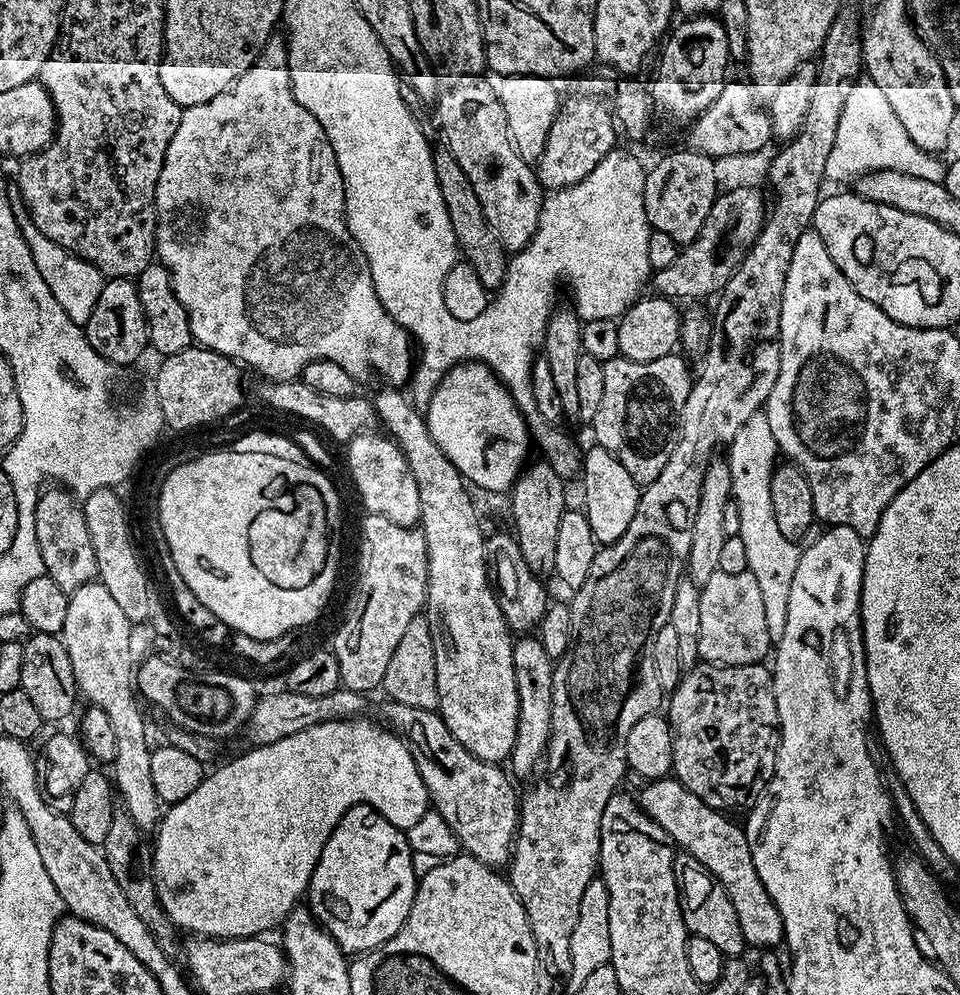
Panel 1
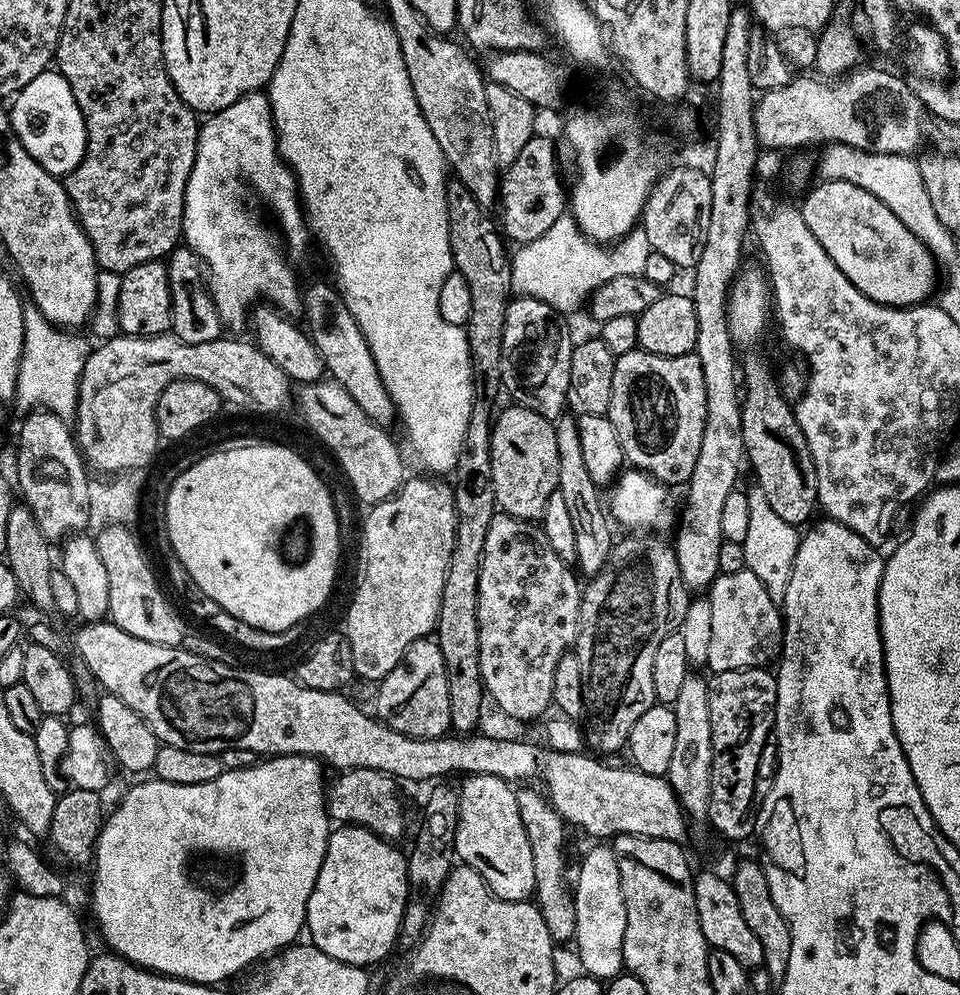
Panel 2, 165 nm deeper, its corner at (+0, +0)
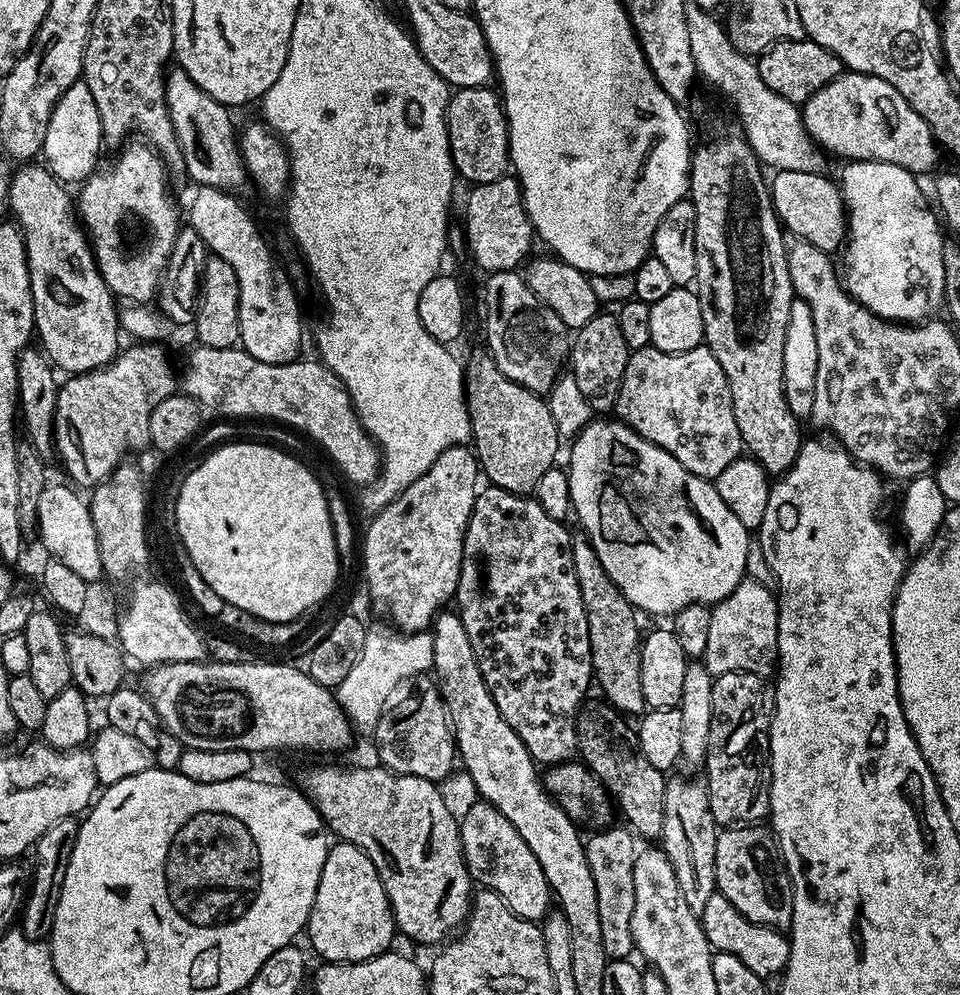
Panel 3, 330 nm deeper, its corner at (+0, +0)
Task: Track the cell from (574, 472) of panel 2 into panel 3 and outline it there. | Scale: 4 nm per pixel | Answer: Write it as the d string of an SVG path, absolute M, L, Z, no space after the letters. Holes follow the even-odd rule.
M583 534L572 537L572 557L574 574L578 574L578 590L582 590L582 606L586 606L586 622L590 630L590 650L592 651L592 670L595 683L600 683L603 699L617 712L640 714L646 705L642 698L640 681L640 642L642 631L636 625L637 609L618 590L614 578L606 574L594 546Z

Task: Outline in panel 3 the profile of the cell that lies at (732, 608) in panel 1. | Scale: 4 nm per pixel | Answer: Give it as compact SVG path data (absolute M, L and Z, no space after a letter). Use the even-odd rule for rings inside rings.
M745 578L738 586L734 586L734 590L730 590L730 594L726 594L726 598L711 605L711 610L708 644L702 662L713 678L731 672L749 672L755 676L771 677L777 671L780 659L780 606L773 589L757 580Z

